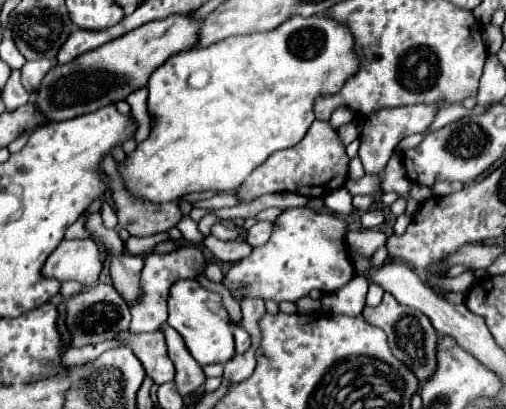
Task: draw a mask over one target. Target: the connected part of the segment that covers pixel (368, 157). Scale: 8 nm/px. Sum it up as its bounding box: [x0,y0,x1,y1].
[358,104,442,174]

